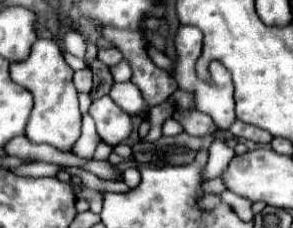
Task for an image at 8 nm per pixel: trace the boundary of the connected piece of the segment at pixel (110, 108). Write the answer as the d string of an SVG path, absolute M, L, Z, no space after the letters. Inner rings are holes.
M102 96L100 100L94 100L90 106L90 116L96 122L96 130L102 142L116 146L124 138L128 138L132 130L130 116L114 104L110 96Z

